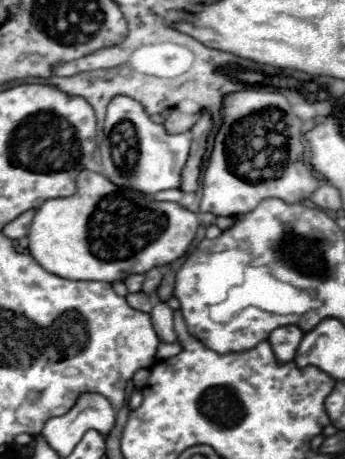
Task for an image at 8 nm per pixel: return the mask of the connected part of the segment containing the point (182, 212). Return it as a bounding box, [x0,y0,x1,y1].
[28,169,198,283]

